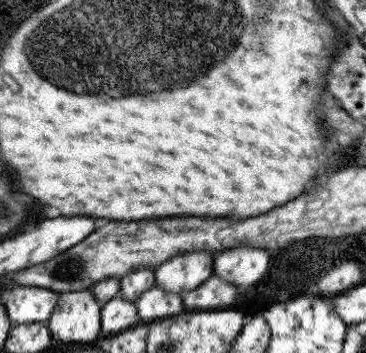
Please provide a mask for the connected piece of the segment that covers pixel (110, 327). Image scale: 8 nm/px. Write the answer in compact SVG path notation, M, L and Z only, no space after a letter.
M120 292L101 307L101 335L113 336L141 323L135 301L125 300Z

